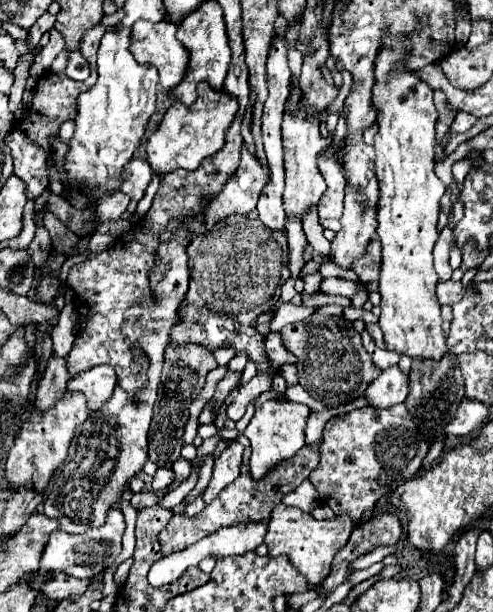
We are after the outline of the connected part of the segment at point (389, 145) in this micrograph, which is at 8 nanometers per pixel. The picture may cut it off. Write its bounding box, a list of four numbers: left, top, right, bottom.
[373,38,447,360]

